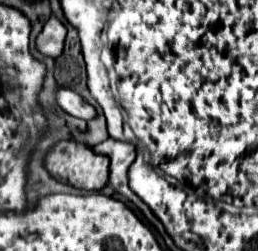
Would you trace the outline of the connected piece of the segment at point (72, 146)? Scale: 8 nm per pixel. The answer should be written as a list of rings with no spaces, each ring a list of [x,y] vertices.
[[[58,141],[44,157],[44,167],[54,179],[86,191],[106,185],[108,163],[106,155],[98,155],[78,141]]]

